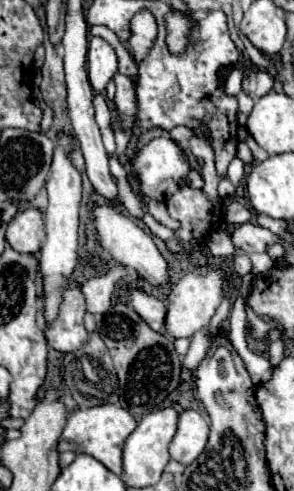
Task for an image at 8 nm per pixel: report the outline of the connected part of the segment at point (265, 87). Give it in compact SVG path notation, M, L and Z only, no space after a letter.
M266 70L250 72L242 82L242 90L254 100L264 96L264 94L268 94L272 90L272 86L274 86L274 78Z

